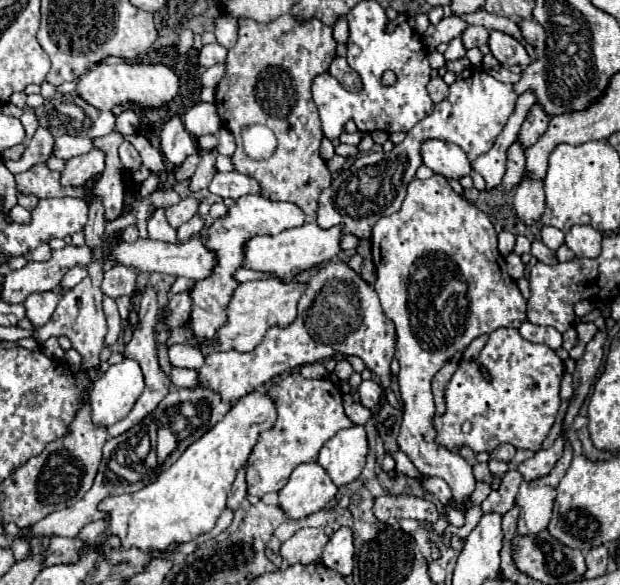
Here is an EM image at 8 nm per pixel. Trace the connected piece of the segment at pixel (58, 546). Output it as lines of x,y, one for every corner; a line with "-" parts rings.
51,537
50,544
45,553
44,566
58,565
58,563
74,563
80,559
78,551
86,547
76,539
68,537

